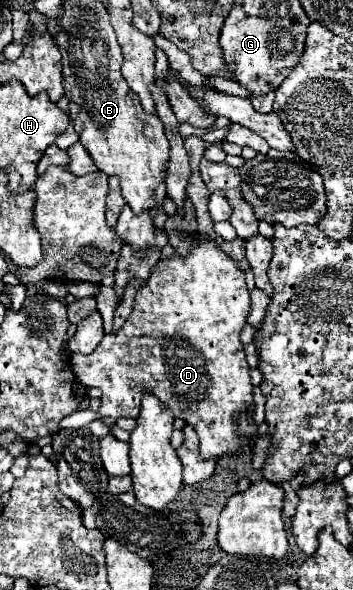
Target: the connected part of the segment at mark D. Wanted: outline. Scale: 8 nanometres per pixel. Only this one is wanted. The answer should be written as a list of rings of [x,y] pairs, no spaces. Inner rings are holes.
[[[197,238],[193,240],[191,244],[191,250],[187,256],[181,256],[181,254],[173,254],[171,258],[165,258],[165,260],[159,260],[153,270],[151,270],[151,276],[145,280],[145,284],[135,292],[135,300],[133,300],[133,312],[131,316],[127,318],[127,322],[123,324],[123,328],[119,330],[119,334],[109,334],[101,340],[101,344],[95,348],[95,352],[83,356],[83,354],[73,354],[71,358],[71,370],[75,374],[75,378],[85,384],[87,388],[95,386],[95,388],[101,388],[103,392],[103,398],[101,398],[101,408],[99,408],[99,418],[105,418],[105,416],[111,416],[111,418],[137,418],[139,416],[139,410],[141,410],[141,396],[145,392],[151,392],[155,394],[167,408],[173,410],[175,418],[183,418],[187,424],[191,424],[197,434],[199,434],[199,440],[201,440],[201,458],[221,458],[221,456],[231,456],[233,452],[239,450],[241,444],[251,444],[251,438],[247,436],[247,432],[255,432],[257,426],[251,422],[251,404],[253,404],[253,386],[251,386],[251,378],[249,378],[249,364],[247,364],[247,358],[245,358],[245,352],[243,352],[243,344],[239,340],[239,334],[243,330],[243,326],[247,324],[247,314],[249,314],[249,290],[245,286],[245,278],[243,278],[243,272],[235,266],[235,262],[213,242],[213,240],[203,240],[199,242]],[[239,414],[243,418],[243,426],[237,426],[233,422],[233,416]]]

